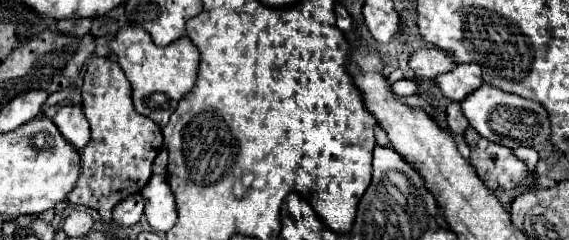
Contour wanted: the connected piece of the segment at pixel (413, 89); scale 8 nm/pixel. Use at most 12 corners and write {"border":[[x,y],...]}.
{"border":[[412,79],[394,83],[394,93],[410,97],[418,93],[418,83]]}

